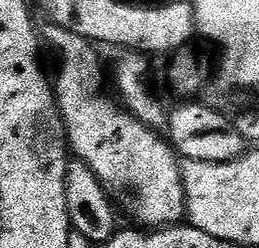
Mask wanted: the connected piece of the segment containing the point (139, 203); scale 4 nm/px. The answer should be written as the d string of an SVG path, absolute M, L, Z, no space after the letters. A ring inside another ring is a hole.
M50 23L40 24L37 33L42 44L46 48L48 45L59 60L59 78L54 78L53 88L55 99L59 102L59 114L63 117L63 128L70 152L78 160L85 162L93 175L97 175L99 182L112 194L135 193L135 198L131 201L131 213L140 221L136 221L140 226L154 231L168 225L180 224L185 217L187 201L182 183L181 161L170 140L159 137L149 126L139 122L118 100L110 101L103 94L103 65L99 62L101 53L92 42L65 27Z

